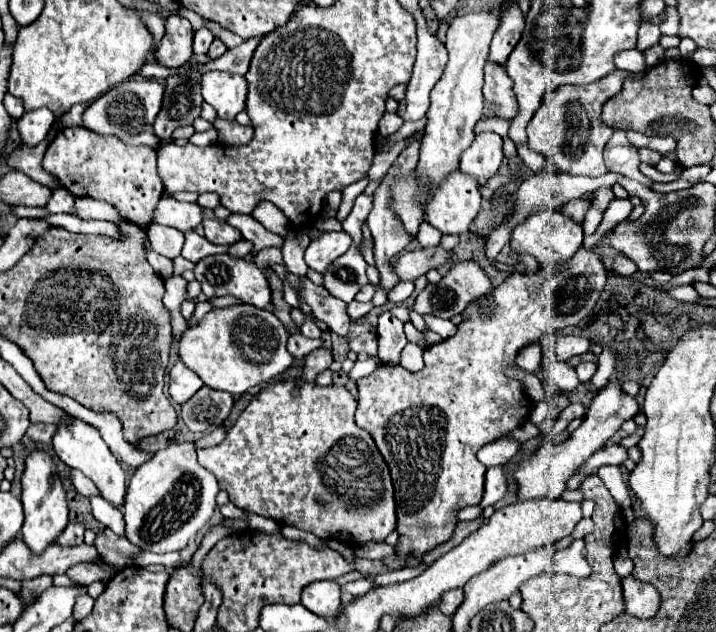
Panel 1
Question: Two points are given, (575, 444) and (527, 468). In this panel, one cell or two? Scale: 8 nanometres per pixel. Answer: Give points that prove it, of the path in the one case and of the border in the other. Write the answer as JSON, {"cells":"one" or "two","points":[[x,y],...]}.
{"cells":"one","points":[[548,458]]}

